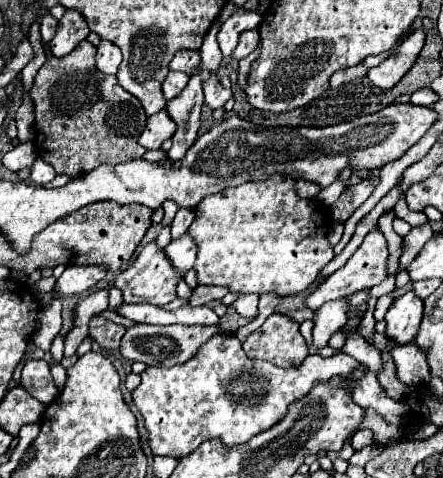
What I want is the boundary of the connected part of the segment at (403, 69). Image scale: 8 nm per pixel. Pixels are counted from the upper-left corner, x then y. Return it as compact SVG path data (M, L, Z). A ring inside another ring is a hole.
M414 30L400 46L400 50L390 56L388 60L384 60L380 66L376 68L370 68L368 70L368 78L374 86L378 88L384 88L384 90L390 90L394 88L402 78L404 74L414 66L422 46L424 46L424 40L426 40L426 34L424 30Z

